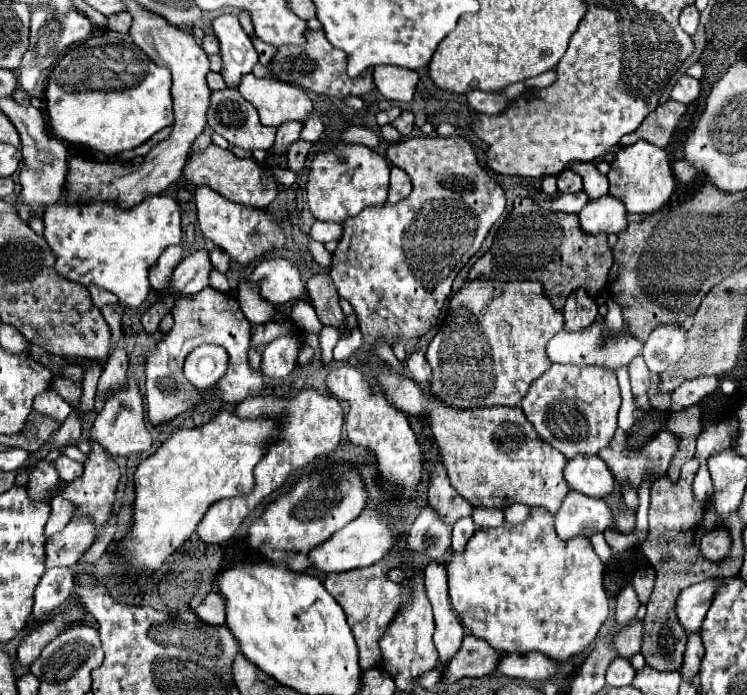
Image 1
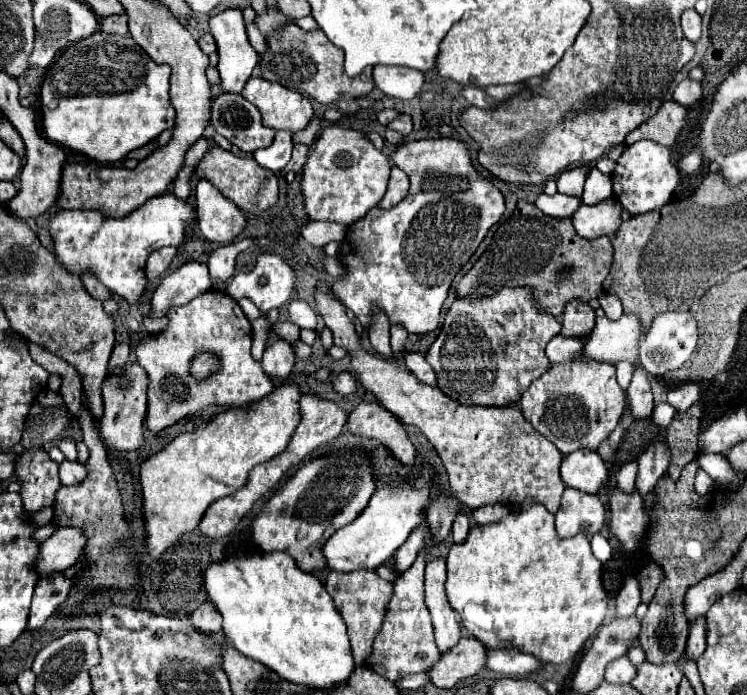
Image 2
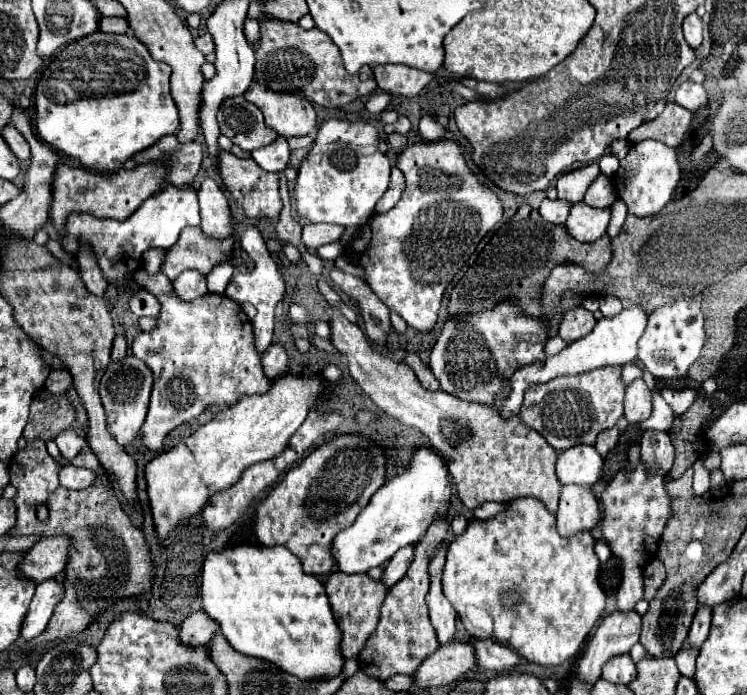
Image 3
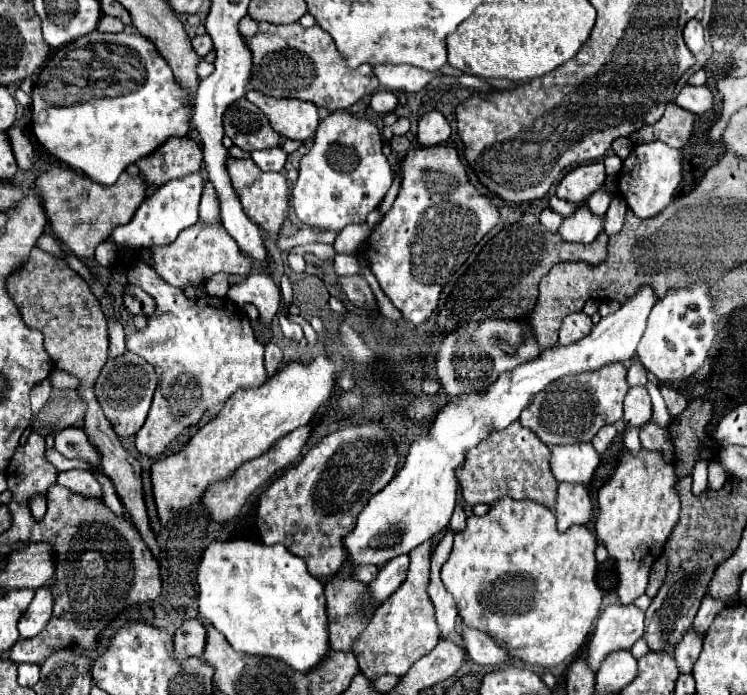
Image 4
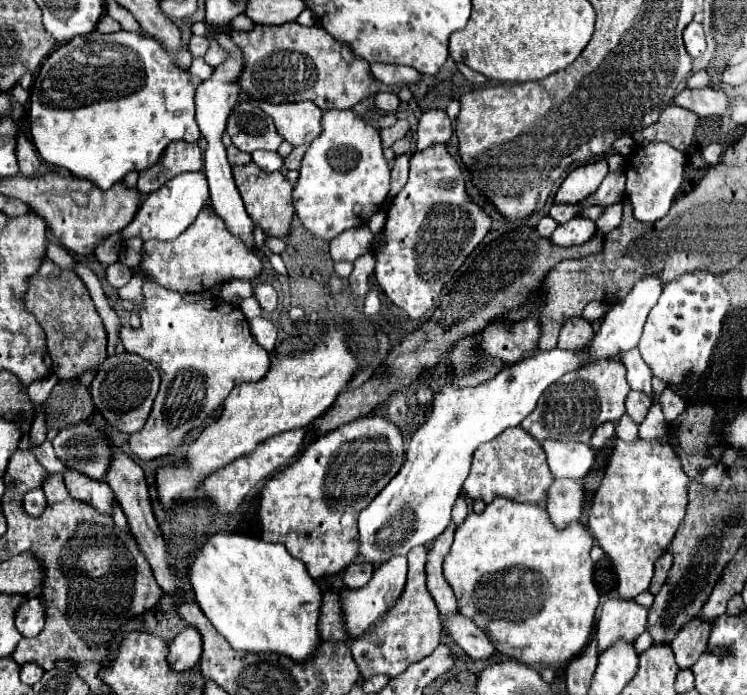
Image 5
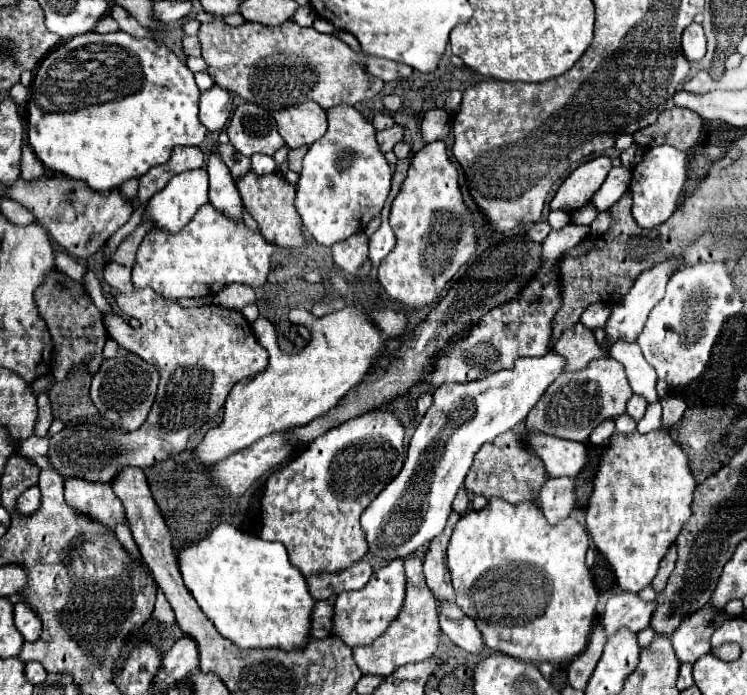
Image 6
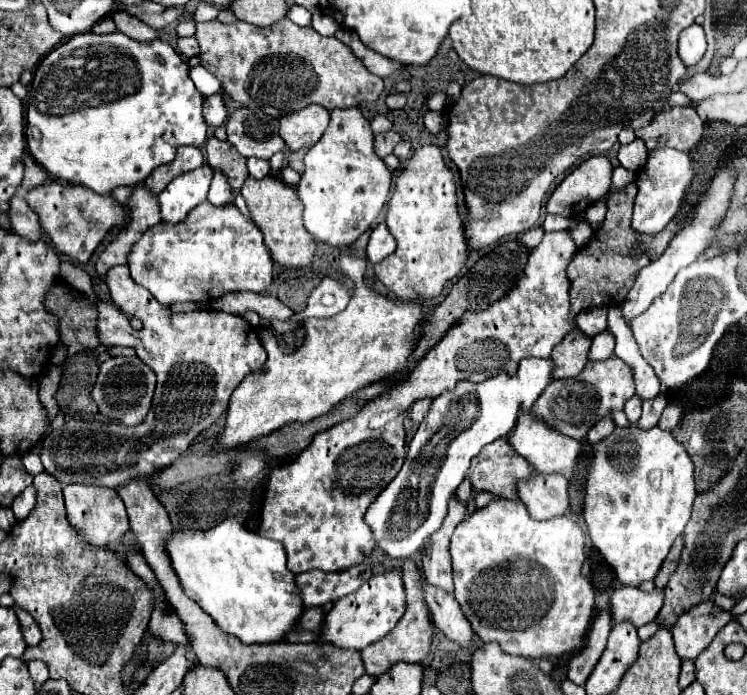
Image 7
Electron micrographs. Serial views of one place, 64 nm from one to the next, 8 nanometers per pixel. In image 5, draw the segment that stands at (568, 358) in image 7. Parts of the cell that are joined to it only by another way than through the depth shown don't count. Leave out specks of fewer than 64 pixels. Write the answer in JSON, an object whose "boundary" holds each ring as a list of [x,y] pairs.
{"boundary":[[[568,318],[560,330],[558,348],[564,350],[582,350],[588,346],[588,338],[592,338],[592,324],[584,318]]]}

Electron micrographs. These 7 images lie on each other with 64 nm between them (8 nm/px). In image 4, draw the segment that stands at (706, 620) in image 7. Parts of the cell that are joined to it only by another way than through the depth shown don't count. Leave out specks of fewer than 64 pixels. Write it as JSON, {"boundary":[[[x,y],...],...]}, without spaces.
{"boundary":[[[688,630],[688,634],[676,644],[676,652],[674,652],[678,670],[682,674],[692,672],[692,666],[694,666],[694,662],[698,658],[700,650],[702,650],[702,638],[696,638],[696,634],[692,634],[692,630]]]}

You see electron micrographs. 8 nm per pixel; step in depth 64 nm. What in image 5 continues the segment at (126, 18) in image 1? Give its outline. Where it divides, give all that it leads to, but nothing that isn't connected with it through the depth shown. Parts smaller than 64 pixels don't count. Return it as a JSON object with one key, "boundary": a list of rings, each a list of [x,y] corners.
{"boundary":[[[106,14],[106,16],[102,16],[102,20],[98,22],[96,30],[98,30],[98,32],[120,32],[122,26],[120,26],[114,18],[110,18],[110,16]]]}

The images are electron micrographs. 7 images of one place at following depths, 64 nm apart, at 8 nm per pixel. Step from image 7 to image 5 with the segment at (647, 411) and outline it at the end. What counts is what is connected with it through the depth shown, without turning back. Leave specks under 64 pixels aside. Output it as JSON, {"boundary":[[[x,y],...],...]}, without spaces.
{"boundary":[[[654,402],[646,420],[640,424],[640,438],[648,440],[648,442],[652,442],[654,438],[662,438],[662,442],[668,440],[668,422],[664,420],[660,404]]]}

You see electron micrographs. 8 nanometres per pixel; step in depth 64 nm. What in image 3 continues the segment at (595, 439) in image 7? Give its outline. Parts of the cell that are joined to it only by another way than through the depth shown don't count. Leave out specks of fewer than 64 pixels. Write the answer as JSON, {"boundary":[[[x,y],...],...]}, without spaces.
{"boundary":[[[618,428],[604,430],[604,434],[600,434],[600,438],[596,440],[596,450],[600,456],[604,456],[604,452],[610,452],[616,444],[618,444]]]}

